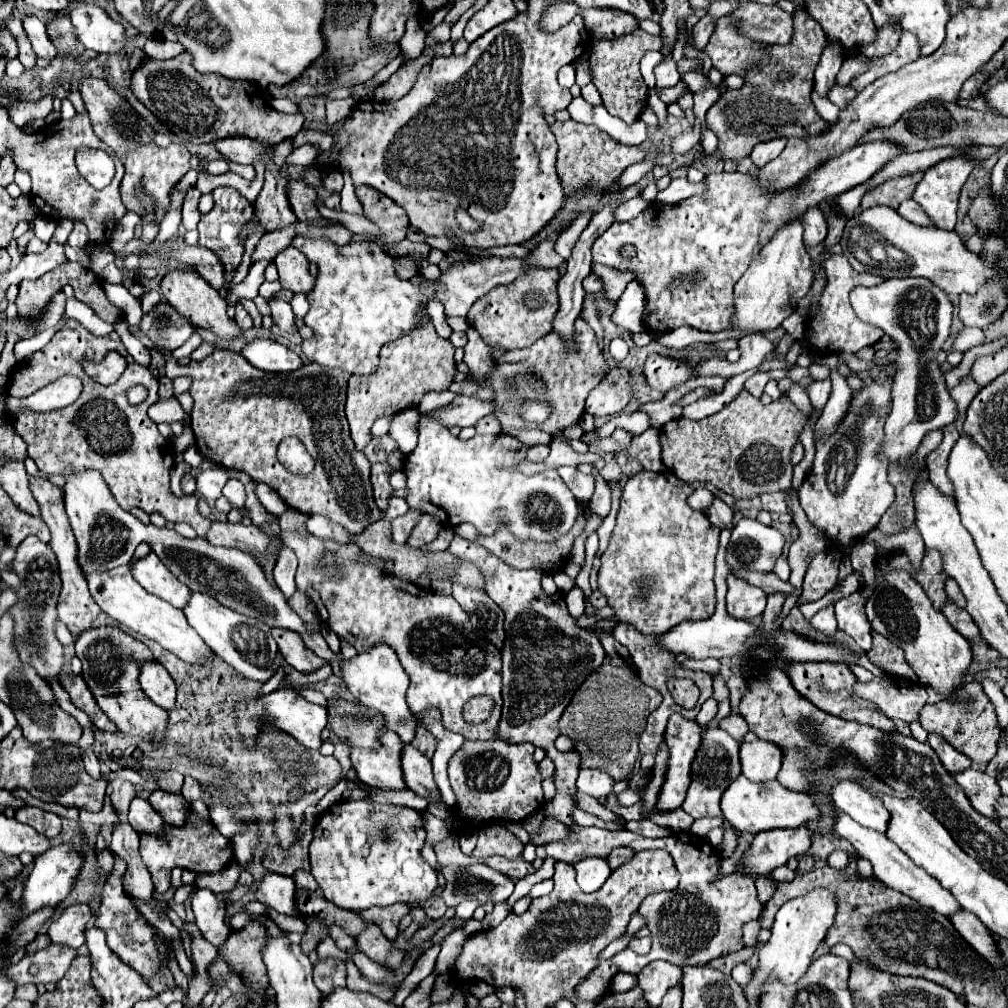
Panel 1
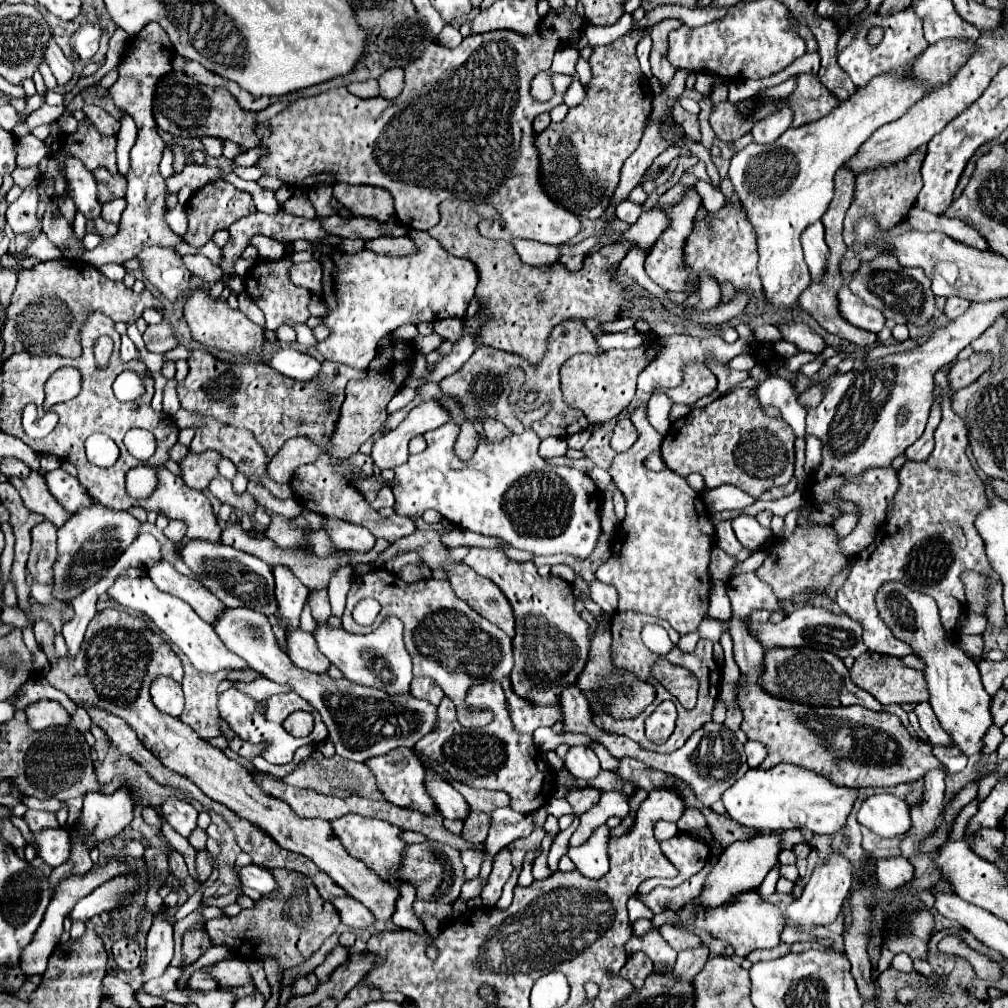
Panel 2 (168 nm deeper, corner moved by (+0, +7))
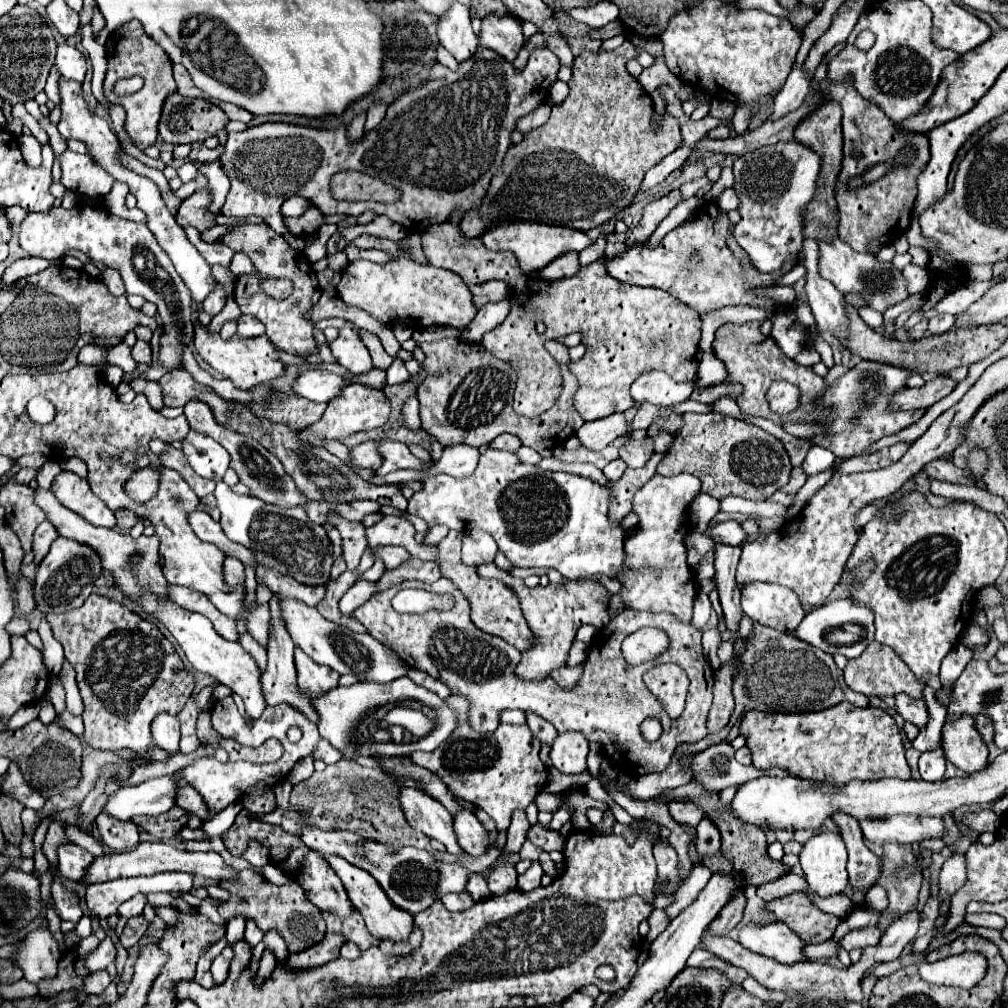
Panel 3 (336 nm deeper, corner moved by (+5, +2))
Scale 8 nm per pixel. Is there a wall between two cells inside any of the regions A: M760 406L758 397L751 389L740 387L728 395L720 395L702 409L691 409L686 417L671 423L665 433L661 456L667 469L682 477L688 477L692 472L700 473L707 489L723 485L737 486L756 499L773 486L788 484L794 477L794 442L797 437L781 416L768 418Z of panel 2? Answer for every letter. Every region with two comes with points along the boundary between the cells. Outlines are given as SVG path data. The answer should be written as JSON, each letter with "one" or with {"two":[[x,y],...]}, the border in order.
{"A":"one"}

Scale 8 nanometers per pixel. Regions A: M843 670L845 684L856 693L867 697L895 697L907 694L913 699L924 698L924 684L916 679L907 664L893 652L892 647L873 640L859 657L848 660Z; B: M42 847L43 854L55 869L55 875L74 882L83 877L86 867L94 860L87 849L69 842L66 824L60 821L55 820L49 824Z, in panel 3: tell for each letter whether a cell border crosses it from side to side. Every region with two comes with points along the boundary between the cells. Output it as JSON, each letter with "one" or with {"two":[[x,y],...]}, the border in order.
{"A":"one","B":{"two":[[68,842],[61,843],[55,848],[55,868]]}}

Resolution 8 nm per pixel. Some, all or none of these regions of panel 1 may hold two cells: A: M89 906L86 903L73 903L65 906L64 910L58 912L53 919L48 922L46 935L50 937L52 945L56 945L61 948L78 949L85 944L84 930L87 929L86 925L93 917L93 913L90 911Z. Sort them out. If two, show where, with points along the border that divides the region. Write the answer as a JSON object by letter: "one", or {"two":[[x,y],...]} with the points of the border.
{"A":"one"}

